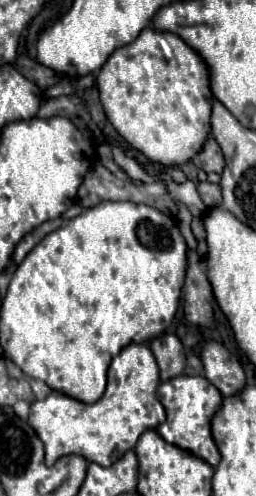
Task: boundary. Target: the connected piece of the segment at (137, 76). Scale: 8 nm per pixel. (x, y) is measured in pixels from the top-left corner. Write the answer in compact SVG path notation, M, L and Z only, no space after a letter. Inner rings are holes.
M146 27L134 43L116 49L108 57L108 63L104 63L96 77L96 85L100 91L104 113L112 127L136 151L140 151L154 163L166 167L184 165L202 151L206 139L210 137L210 115L214 101L210 89L210 69L204 59L174 33L156 33L152 27Z

